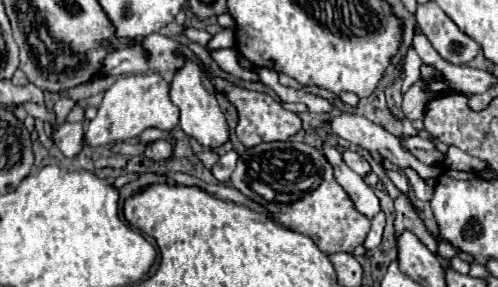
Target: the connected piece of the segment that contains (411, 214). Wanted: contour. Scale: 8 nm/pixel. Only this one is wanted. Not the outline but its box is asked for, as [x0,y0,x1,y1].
[396,193,438,253]

